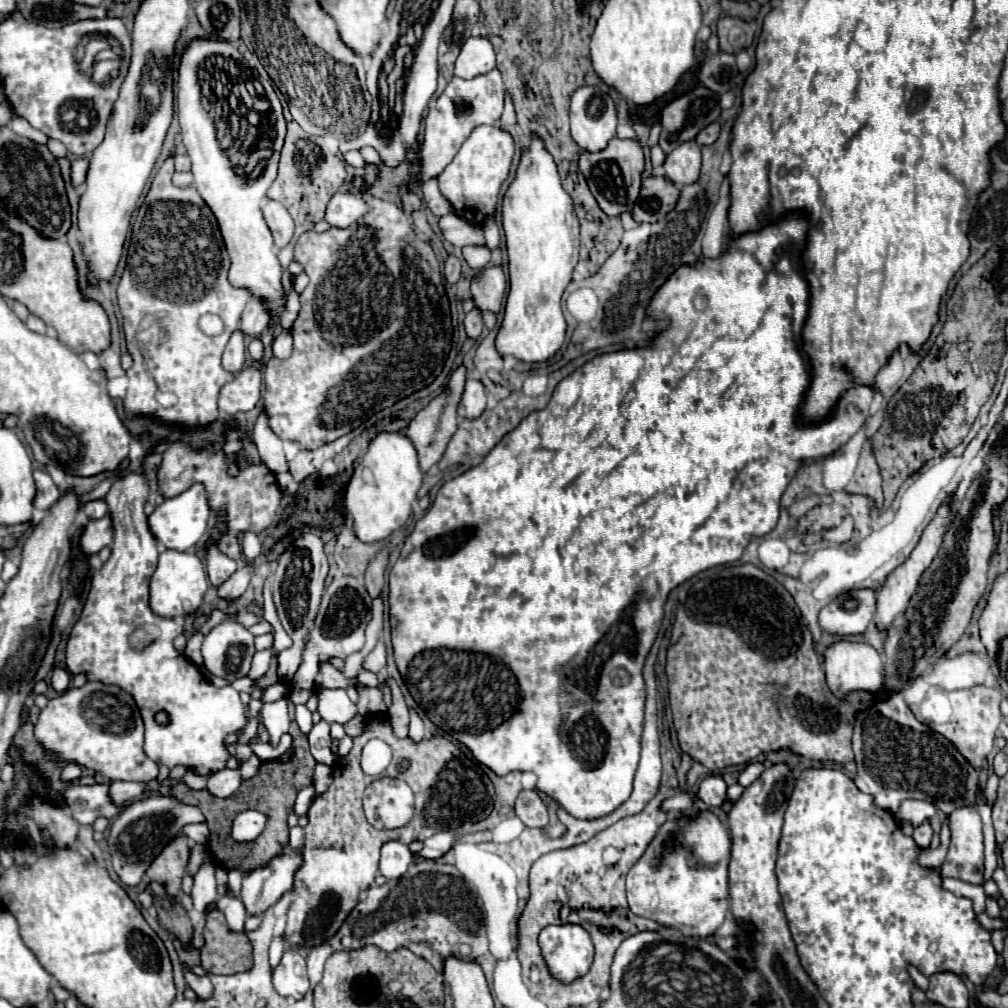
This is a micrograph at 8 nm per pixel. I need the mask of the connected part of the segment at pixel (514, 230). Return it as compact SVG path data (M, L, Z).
M532 139L524 151L516 179L504 195L502 223L508 243L510 257L510 293L504 307L504 321L496 335L496 351L506 357L512 355L524 363L544 363L558 353L566 337L566 321L562 315L562 293L572 281L572 271L578 263L578 219L574 215L574 205L570 195L562 189L556 163L552 155L544 149L540 139Z

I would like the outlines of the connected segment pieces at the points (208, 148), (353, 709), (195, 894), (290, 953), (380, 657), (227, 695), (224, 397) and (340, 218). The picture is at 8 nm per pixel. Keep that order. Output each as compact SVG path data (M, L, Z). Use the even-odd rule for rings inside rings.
M196 37L192 39L184 51L182 51L182 57L180 57L180 65L178 65L178 121L180 121L180 131L182 131L182 141L184 141L184 147L188 151L188 157L192 161L192 175L194 175L194 185L200 193L200 197L206 201L206 205L212 209L214 217L218 219L218 225L220 225L220 231L222 231L222 237L224 237L224 243L226 243L226 251L228 251L228 257L232 261L232 267L230 267L230 273L228 273L228 279L230 283L234 283L236 287L246 287L252 291L254 297L266 297L268 299L268 305L270 305L270 311L272 315L278 313L280 307L284 307L284 299L282 299L282 283L280 283L280 277L282 277L282 269L280 269L280 263L278 263L278 257L276 257L276 251L274 251L274 243L272 243L272 233L262 217L262 209L260 209L260 201L266 199L266 191L268 187L272 185L272 181L276 179L276 169L278 169L278 159L280 159L280 149L284 145L284 137L286 137L286 119L282 112L282 104L276 94L272 84L269 81L262 82L266 89L266 97L272 105L272 117L274 117L274 141L272 141L272 151L268 151L270 155L264 157L264 167L262 167L262 173L252 177L252 175L238 175L230 157L224 153L218 137L216 137L216 123L214 119L210 117L210 113L204 109L202 105L202 93L200 93L200 81L198 81L198 67L200 63L204 63L206 59L206 41L214 41L214 39L206 39L206 37Z
M324 689L318 693L320 715L330 719L330 723L348 723L358 715L358 707L348 699L344 689Z
M202 865L202 869L194 875L194 887L192 887L192 901L196 911L204 911L208 903L216 901L216 881L214 881L214 869L212 865Z
M286 947L282 961L274 969L274 989L280 995L290 995L294 999L302 999L308 991L308 975L306 975L306 957L296 947Z
M378 641L372 653L364 659L364 667L370 669L372 673L380 673L386 667L386 645L384 641Z
M140 471L140 473L128 473L126 477L118 479L106 493L108 511L114 519L112 555L104 563L104 567L100 571L96 571L92 577L92 589L84 603L82 615L76 621L76 625L72 627L72 633L68 639L66 665L72 675L86 673L88 679L98 679L102 683L118 685L124 691L130 691L134 695L138 709L142 713L144 725L146 725L144 751L150 759L154 759L158 765L166 765L170 769L174 765L186 765L188 769L192 769L196 773L208 775L208 773L224 769L224 763L230 759L222 741L228 733L238 731L246 725L244 705L242 705L241 697L236 689L232 689L230 685L220 687L220 689L214 687L210 681L206 681L206 677L194 663L186 661L186 657L174 649L172 641L176 635L180 635L184 631L184 627L178 625L176 619L154 615L148 605L148 583L158 565L158 541L152 535L148 517L144 513L144 505L148 501L148 491L150 491L150 485L148 485L146 473ZM140 625L158 625L160 637L158 637L158 649L154 649L154 653L138 653L130 647L130 635ZM160 711L168 713L166 725L160 725L156 721L156 713L160 713Z
M254 365L240 371L230 383L220 389L218 411L224 415L234 415L240 411L250 411L260 401L262 373Z
M340 191L334 195L334 199L330 199L324 219L332 227L348 227L356 223L360 217L364 217L368 211L370 211L370 205L366 203L364 195Z

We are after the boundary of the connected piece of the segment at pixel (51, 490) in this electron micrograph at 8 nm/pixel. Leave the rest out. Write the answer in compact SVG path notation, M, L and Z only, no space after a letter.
M34 469L34 481L36 481L36 497L34 497L34 507L48 511L60 497L58 487L54 485L52 477L42 471L42 469Z

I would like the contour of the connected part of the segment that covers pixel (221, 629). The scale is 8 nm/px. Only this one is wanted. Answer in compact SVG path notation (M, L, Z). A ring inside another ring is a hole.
M226 619L226 621L218 623L204 637L204 643L202 643L202 657L204 657L206 671L210 671L216 677L228 679L228 681L234 681L238 677L248 675L254 651L256 651L254 649L254 635L242 623L238 623L234 619ZM232 645L244 645L242 663L236 671L226 669L226 661L228 661L226 653Z

